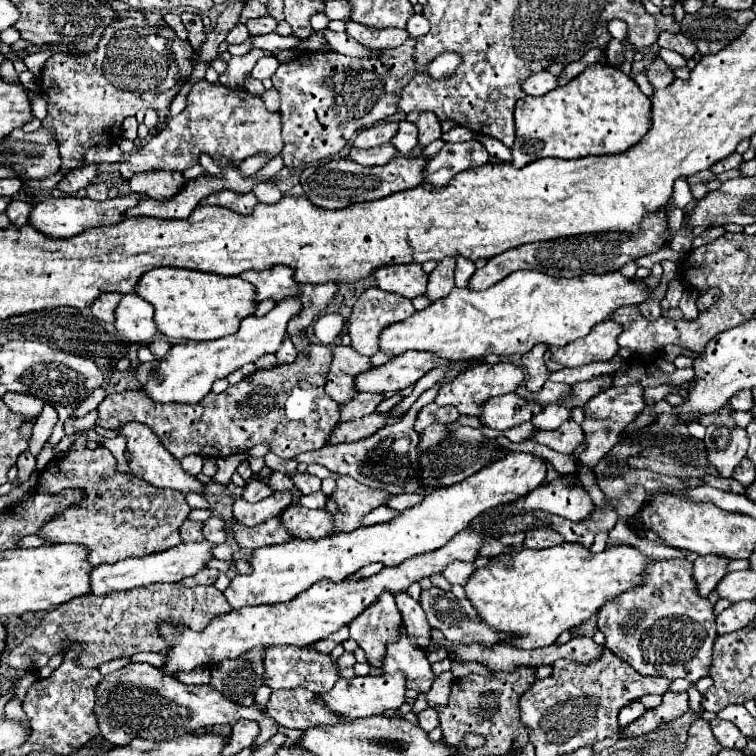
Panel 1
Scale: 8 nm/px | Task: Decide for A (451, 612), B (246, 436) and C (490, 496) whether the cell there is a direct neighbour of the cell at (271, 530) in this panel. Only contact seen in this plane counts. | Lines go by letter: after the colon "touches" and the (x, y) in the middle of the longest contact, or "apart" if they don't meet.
A: apart
B: apart
C: touches (273, 544)

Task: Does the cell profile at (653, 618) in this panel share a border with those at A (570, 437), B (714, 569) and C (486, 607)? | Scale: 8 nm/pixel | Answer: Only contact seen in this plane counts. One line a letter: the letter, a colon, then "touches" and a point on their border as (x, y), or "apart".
A: apart
B: touches (696, 583)
C: touches (627, 589)

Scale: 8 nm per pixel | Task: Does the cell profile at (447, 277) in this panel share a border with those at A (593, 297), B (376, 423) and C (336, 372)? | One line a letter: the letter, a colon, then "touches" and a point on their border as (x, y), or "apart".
A: touches (444, 296)
B: apart
C: apart

